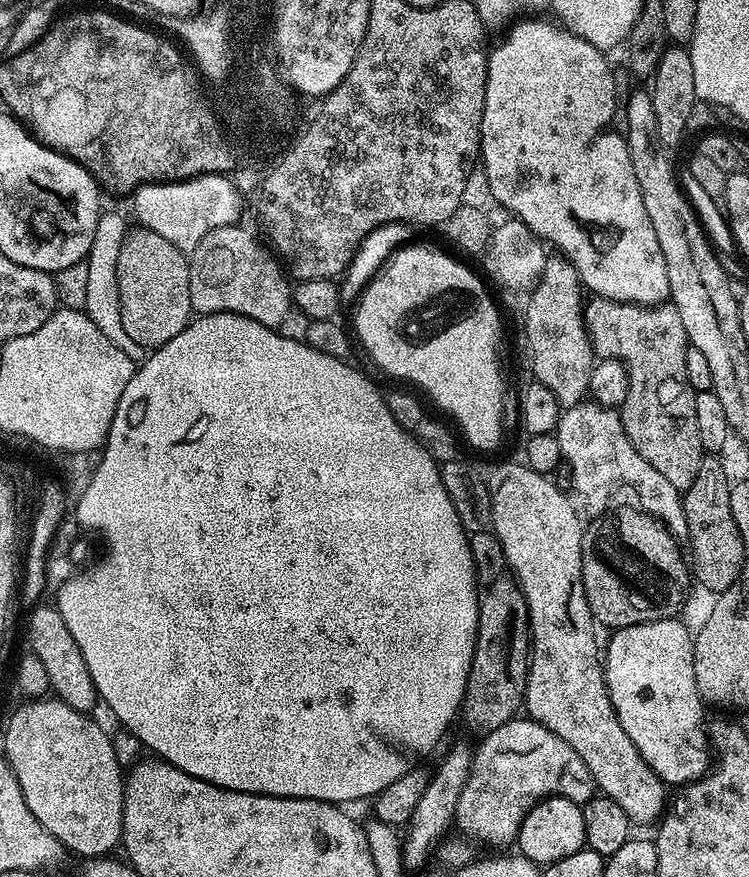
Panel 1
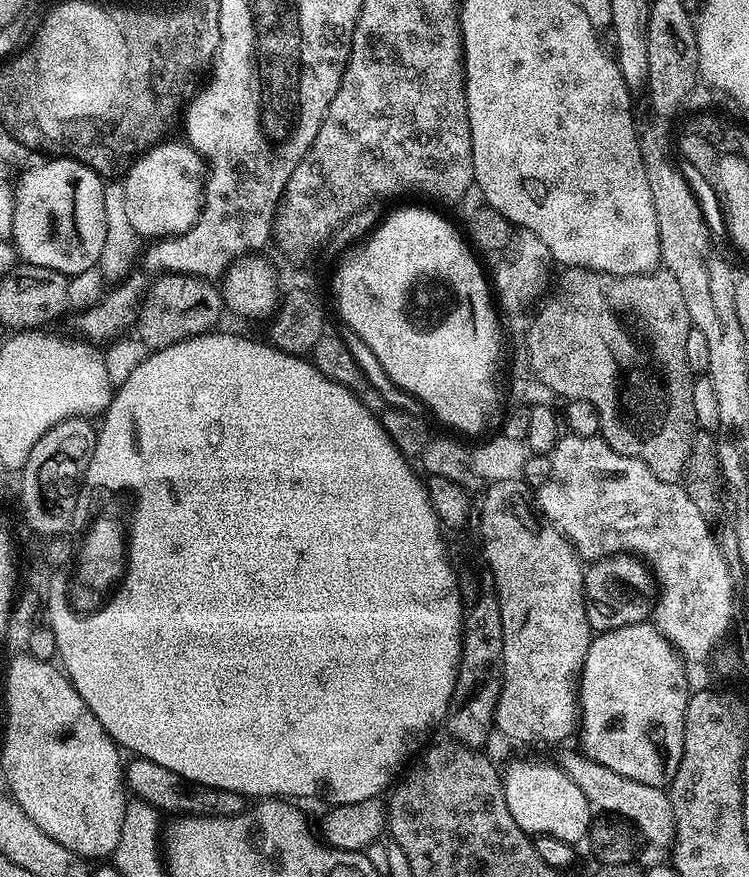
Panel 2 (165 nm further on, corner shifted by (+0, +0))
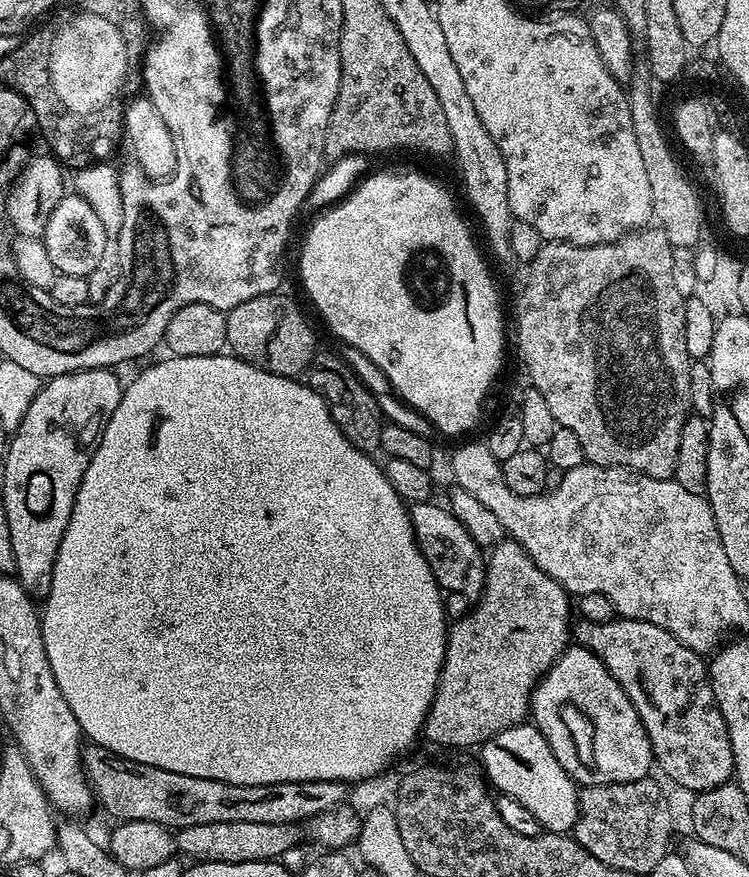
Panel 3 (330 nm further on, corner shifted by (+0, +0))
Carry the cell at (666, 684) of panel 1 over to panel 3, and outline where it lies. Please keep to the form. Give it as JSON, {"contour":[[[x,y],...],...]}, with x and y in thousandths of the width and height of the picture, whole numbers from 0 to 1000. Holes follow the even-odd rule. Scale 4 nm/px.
{"contour":[[[754,738],[750,747],[721,772],[721,779],[712,787],[708,816],[716,831],[729,842],[734,855],[740,855],[740,864],[745,864],[748,872],[770,895],[846,892],[861,888],[869,881],[865,879],[872,879],[868,842],[852,819],[852,810],[846,810],[830,782],[825,782],[809,759],[786,739]]]}

